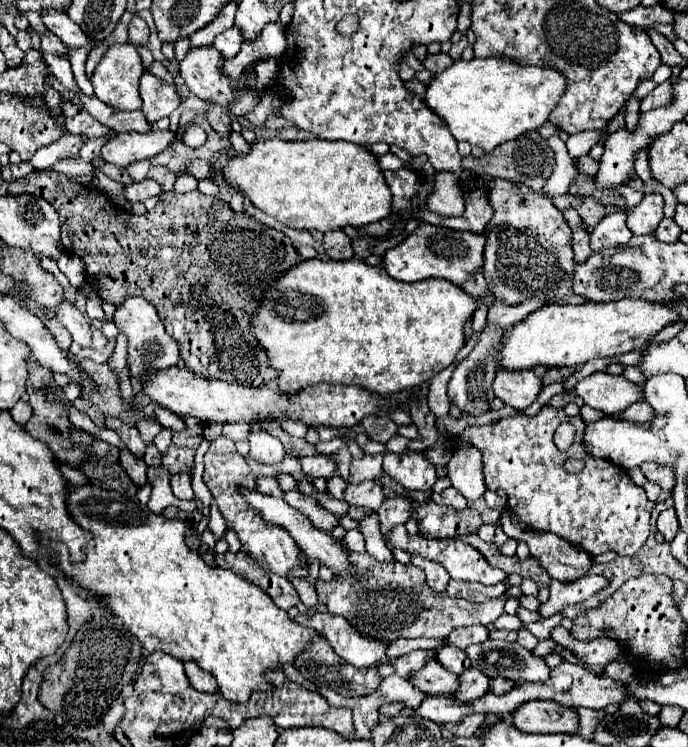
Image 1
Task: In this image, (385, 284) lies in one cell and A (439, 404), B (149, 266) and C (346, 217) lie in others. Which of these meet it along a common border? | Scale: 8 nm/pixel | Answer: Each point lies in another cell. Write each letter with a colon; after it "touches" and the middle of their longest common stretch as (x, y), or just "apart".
A: touches (440, 371)
B: touches (251, 330)
C: apart

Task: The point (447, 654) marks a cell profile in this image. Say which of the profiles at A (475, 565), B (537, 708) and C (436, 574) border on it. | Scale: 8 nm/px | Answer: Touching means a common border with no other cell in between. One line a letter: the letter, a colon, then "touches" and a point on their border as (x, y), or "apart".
A: apart
B: apart
C: apart

